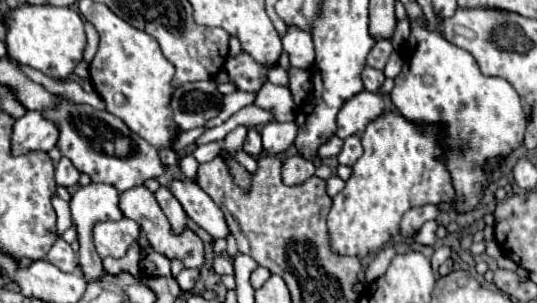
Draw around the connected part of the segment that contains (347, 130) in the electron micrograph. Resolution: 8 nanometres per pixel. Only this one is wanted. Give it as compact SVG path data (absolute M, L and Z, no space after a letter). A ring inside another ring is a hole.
M360 92L350 98L342 110L338 112L338 132L336 136L348 138L354 134L362 134L364 128L376 120L384 112L384 102L380 94L374 92Z

